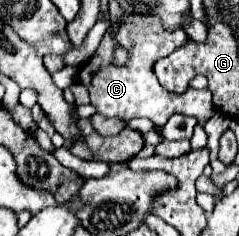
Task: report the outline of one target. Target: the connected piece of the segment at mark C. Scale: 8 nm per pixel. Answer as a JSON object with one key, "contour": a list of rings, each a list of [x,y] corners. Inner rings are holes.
{"contour":[[[128,16],[122,20],[122,26],[116,34],[116,38],[108,38],[108,32],[104,34],[104,40],[96,54],[90,58],[88,64],[80,72],[88,72],[88,90],[90,90],[90,104],[96,106],[96,110],[106,118],[118,118],[118,120],[132,120],[132,118],[150,118],[156,126],[164,126],[172,114],[186,114],[198,118],[200,124],[210,120],[216,112],[212,104],[210,90],[194,90],[186,88],[186,92],[176,94],[168,92],[164,86],[160,86],[154,64],[162,58],[162,54],[172,54],[176,48],[182,48],[188,42],[188,34],[184,30],[176,32],[164,32],[160,28],[160,20],[152,20],[152,16]],[[118,42],[120,46],[126,46],[130,50],[130,60],[124,66],[112,66],[108,62],[108,56],[112,52],[112,44]]]}

